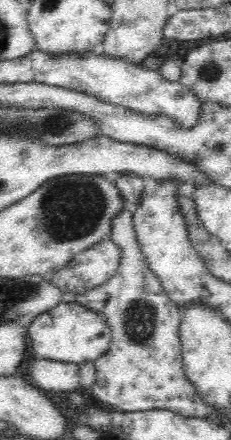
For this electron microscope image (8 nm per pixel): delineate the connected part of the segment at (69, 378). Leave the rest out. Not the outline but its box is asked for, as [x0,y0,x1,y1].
[30,358,80,392]

